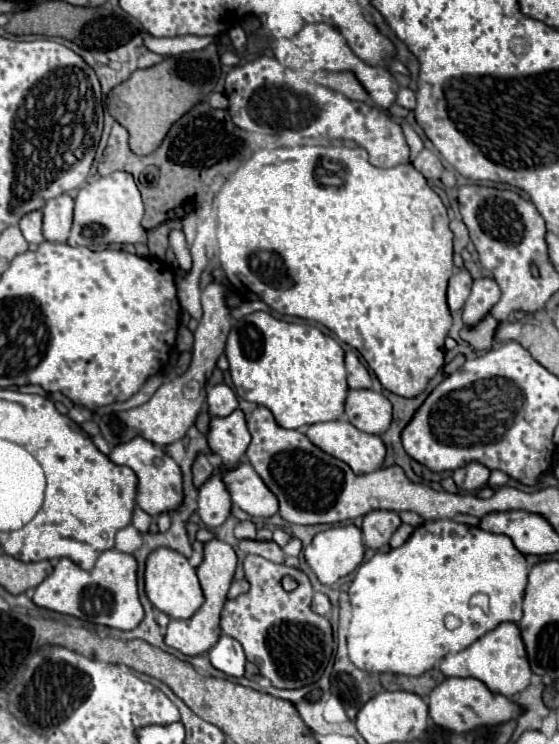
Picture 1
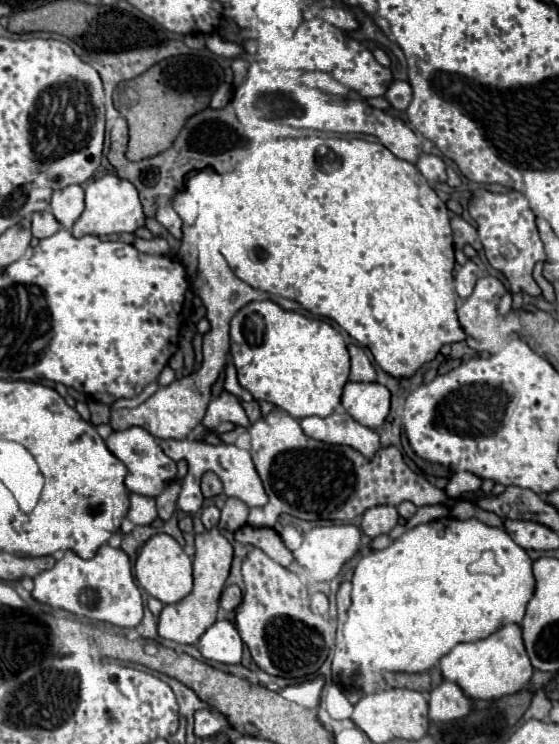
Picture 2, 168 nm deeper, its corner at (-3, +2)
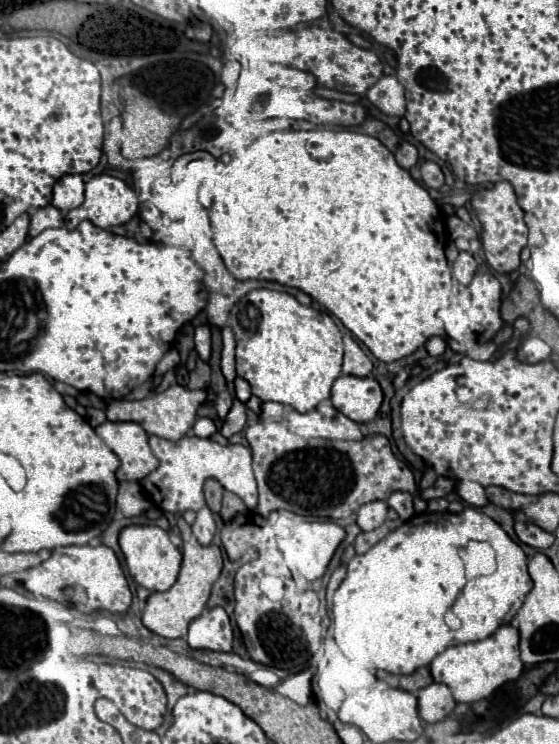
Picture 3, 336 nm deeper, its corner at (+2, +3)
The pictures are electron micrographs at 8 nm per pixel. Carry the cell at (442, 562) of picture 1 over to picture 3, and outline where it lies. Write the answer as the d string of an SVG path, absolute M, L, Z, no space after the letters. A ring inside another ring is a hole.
M470 506L460 514L416 514L366 554L350 560L348 574L334 594L332 634L342 650L356 654L372 668L392 674L412 674L454 644L492 636L496 628L516 616L530 590L532 580L528 576L524 550L492 518ZM448 610L462 620L460 630L446 626L444 614Z

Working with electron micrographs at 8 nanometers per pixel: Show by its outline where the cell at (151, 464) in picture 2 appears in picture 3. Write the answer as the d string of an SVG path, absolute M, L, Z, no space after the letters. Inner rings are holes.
M104 422L96 434L120 458L116 478L120 482L140 482L158 466L158 458L148 446L148 434L136 422Z

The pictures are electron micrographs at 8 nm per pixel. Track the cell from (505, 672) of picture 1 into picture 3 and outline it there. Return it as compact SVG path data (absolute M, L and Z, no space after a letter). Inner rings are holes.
M510 624L500 626L492 636L484 640L446 648L440 656L434 658L430 666L434 682L446 684L452 690L456 702L476 702L488 698L502 684L516 680L522 674L522 668L524 664L520 660L520 650L518 650L518 630Z

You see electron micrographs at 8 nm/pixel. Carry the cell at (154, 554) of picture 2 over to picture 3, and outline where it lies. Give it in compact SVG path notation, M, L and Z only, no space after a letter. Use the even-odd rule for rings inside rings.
M128 526L120 532L120 548L126 558L126 566L136 584L150 592L166 592L178 578L182 554L170 542L168 534L158 526Z

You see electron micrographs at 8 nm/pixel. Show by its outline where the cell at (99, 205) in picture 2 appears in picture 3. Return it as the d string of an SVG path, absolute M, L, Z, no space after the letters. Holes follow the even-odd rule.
M100 174L86 184L86 200L76 210L64 216L68 230L88 220L98 228L112 228L126 224L138 212L136 192L122 180Z

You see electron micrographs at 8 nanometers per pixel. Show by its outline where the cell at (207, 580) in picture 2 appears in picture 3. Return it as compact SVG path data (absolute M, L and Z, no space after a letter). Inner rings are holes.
M180 518L178 522L178 528L180 528L180 534L182 534L182 540L184 540L184 560L182 560L182 568L180 568L180 576L176 580L176 584L166 590L166 592L154 592L148 602L146 602L146 610L142 614L142 622L144 626L162 636L162 638L184 638L188 634L188 626L192 620L196 620L204 608L206 608L206 602L210 598L210 592L212 592L212 586L214 582L218 580L220 572L222 572L222 552L216 544L210 544L210 546L202 546L190 526Z

